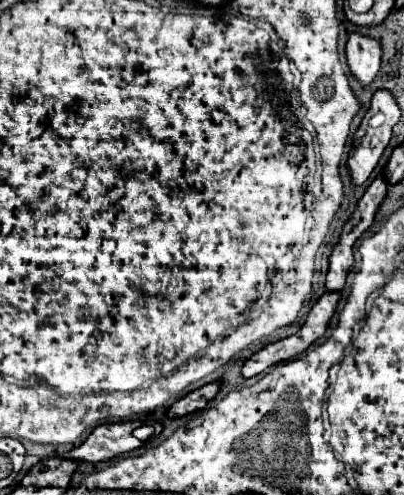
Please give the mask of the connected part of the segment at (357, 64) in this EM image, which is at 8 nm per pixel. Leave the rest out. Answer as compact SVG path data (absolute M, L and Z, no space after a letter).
M352 33L346 45L346 57L352 75L362 83L362 87L368 87L380 71L382 47L378 47L376 39Z

